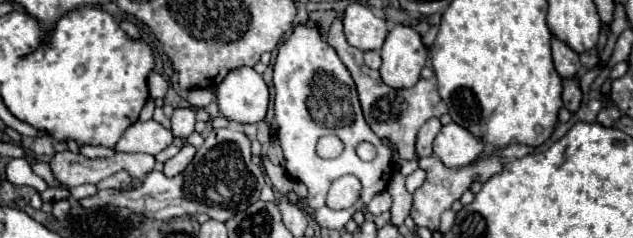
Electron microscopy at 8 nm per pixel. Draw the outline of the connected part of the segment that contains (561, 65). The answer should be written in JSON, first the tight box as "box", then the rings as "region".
{"box":[551,37,581,77],"region":[[[551,37],[551,49],[553,49],[553,63],[555,63],[557,73],[561,77],[575,77],[581,67],[579,55],[557,37]]]}

